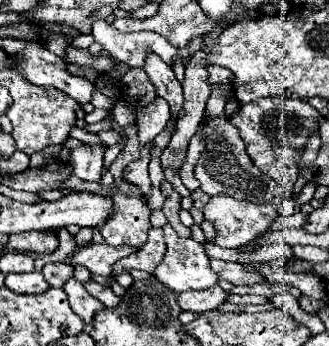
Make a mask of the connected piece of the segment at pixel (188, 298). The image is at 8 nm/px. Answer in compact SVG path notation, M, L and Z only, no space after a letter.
M220 286L206 288L202 292L182 292L176 296L182 310L192 310L196 314L218 308L220 304L226 302L226 298L228 298L228 294Z

